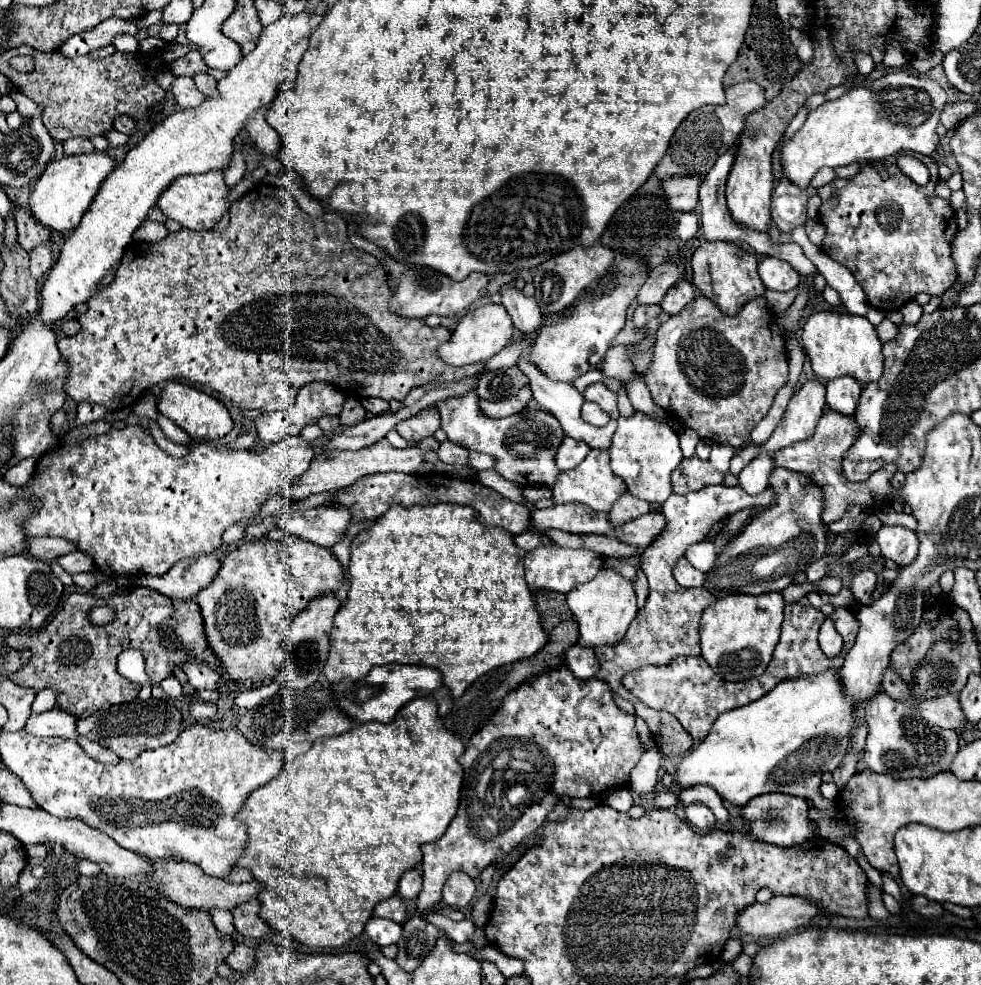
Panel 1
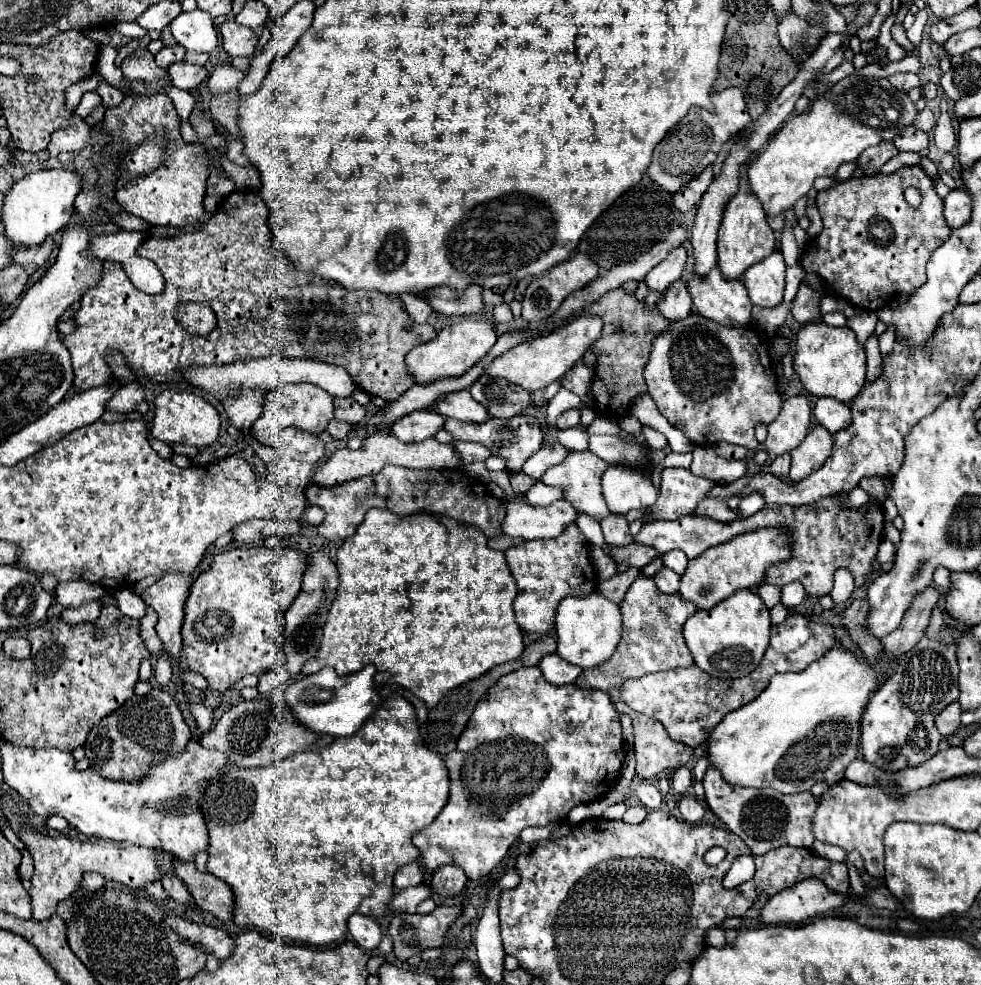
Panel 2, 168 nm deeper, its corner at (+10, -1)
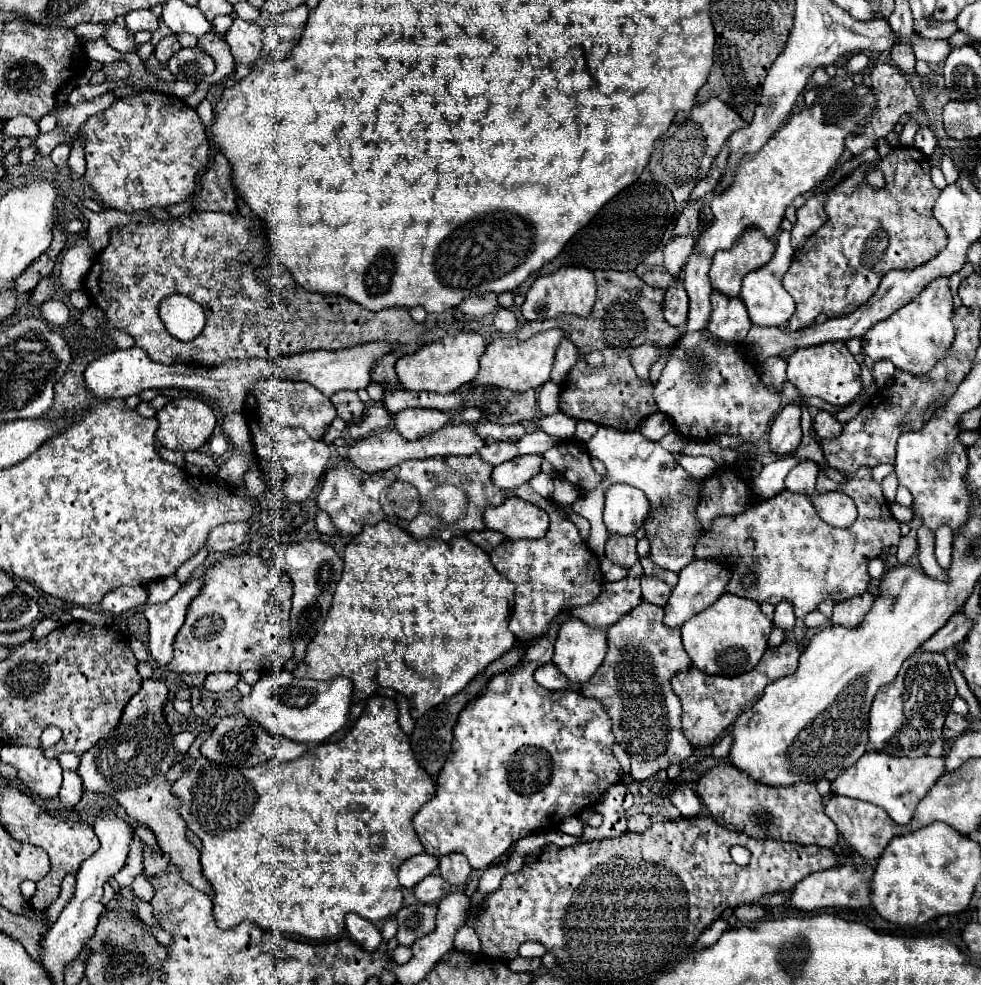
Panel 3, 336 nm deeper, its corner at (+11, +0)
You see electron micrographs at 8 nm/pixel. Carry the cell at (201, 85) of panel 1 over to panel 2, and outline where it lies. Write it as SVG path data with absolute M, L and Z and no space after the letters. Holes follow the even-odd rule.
M185 60L177 62L177 64L171 64L167 68L167 72L171 76L171 82L181 90L191 90L191 88L199 86L209 74L205 66L195 66L195 64L189 64Z

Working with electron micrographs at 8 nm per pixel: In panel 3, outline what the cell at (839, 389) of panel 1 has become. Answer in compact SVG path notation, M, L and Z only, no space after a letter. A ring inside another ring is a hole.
M818 411L818 415L814 417L814 433L820 439L834 439L836 435L840 435L842 431L842 423L828 411Z

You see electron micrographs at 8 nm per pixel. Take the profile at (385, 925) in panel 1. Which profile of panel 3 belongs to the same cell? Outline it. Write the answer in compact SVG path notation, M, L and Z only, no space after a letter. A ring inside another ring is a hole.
M348 913L346 915L346 929L350 933L350 937L364 949L364 951L376 951L378 945L382 943L382 935L380 931L366 919L362 919L360 915Z

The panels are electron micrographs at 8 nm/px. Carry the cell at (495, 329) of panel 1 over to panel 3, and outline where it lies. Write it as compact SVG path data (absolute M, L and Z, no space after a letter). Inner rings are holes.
M458 331L446 335L436 343L420 347L412 355L404 355L396 363L396 373L400 383L410 391L434 391L434 393L454 393L460 385L470 383L478 373L478 359L486 349L486 339L476 331Z

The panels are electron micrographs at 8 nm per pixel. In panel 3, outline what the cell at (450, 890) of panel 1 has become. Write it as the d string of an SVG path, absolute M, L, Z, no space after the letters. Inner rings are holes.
M450 853L450 855L440 857L438 871L454 887L464 887L468 883L468 875L470 875L472 869L470 869L470 863L468 863L468 859L464 855Z

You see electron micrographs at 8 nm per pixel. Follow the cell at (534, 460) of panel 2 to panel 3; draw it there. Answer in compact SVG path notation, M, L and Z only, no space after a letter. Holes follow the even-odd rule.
M524 455L492 469L492 483L500 489L516 489L540 473L542 455Z

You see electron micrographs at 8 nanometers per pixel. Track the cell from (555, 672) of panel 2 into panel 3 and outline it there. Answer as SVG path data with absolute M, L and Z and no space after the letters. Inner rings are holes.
M546 663L540 665L534 671L534 679L538 685L550 689L550 691L558 691L558 689L566 689L568 687L568 679L564 679L564 675L560 675L560 671L556 671L554 663Z

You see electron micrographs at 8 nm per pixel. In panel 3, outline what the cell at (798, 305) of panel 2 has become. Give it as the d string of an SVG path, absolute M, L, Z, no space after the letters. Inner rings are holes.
M898 147L876 165L864 163L850 177L830 189L824 201L824 209L828 213L826 223L812 237L808 237L808 241L800 249L796 249L792 265L784 275L784 289L796 301L796 311L788 321L788 333L810 327L820 313L824 313L826 317L842 317L856 311L874 295L880 279L888 271L914 269L934 259L948 241L944 227L932 215L932 205L938 195L940 191L930 179L930 161L916 147ZM870 169L880 169L886 177L886 185L882 189L874 189L872 185L868 185L866 173Z

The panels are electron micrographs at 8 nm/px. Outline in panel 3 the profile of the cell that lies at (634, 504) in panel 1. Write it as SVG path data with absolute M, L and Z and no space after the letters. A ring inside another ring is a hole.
M610 535L606 541L606 555L624 567L632 567L638 561L636 535Z

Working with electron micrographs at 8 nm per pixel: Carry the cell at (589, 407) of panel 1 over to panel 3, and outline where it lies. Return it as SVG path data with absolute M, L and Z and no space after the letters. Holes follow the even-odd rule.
M558 411L554 415L542 417L540 419L540 429L546 431L548 435L556 435L560 439L570 439L574 435L576 429L576 419L572 419L570 415L564 415L564 411Z

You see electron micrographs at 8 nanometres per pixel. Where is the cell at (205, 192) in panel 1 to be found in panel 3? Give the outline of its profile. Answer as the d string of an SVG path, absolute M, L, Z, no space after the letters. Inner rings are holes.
M168 93L118 99L80 127L86 139L86 181L102 203L124 213L168 209L196 191L198 173L208 169L208 137L198 113Z

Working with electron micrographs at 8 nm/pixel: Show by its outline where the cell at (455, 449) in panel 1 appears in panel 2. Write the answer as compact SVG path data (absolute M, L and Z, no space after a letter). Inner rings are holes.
M455 440L453 446L457 448L457 452L461 454L461 464L471 464L471 462L485 462L489 456L493 456L493 452L489 448L485 448L483 444L475 444L475 442L461 442Z

